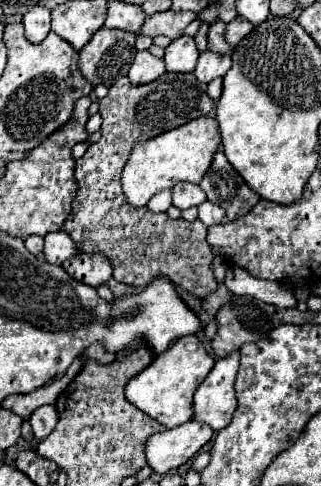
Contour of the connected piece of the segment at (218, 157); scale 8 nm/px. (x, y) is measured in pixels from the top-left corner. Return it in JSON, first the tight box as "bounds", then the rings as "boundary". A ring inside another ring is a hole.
{"bounds":[199,146,259,220],"boundary":[[[219,146],[215,152],[213,162],[199,186],[207,194],[209,202],[221,206],[227,212],[229,220],[245,216],[259,202],[259,196],[245,184],[239,172],[225,158],[223,146]]]}

